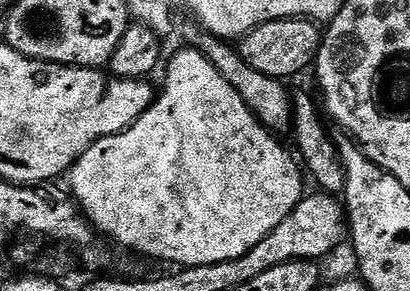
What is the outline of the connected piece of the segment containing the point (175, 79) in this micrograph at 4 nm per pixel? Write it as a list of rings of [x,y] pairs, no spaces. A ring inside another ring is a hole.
[[[189,46],[183,49],[183,52],[178,52],[171,58],[170,65],[168,65],[169,60],[165,65],[166,81],[163,82],[162,88],[160,84],[160,91],[154,97],[154,105],[130,128],[90,144],[88,150],[84,150],[81,158],[70,168],[68,181],[70,180],[71,188],[69,191],[73,199],[78,201],[82,215],[107,241],[115,245],[118,243],[120,247],[126,248],[122,250],[129,250],[142,258],[151,256],[154,260],[167,260],[170,266],[191,268],[208,266],[216,262],[228,262],[232,258],[240,258],[248,254],[248,250],[252,250],[256,242],[264,242],[264,238],[268,238],[268,234],[272,234],[272,230],[276,230],[276,226],[280,226],[280,222],[288,218],[291,210],[301,202],[304,189],[302,189],[303,173],[300,171],[299,161],[290,157],[289,150],[278,141],[281,139],[259,122],[252,109],[244,102],[244,98],[240,98],[240,94],[226,81],[224,74],[220,74],[220,70],[216,70],[216,66],[208,62],[203,52]]]

